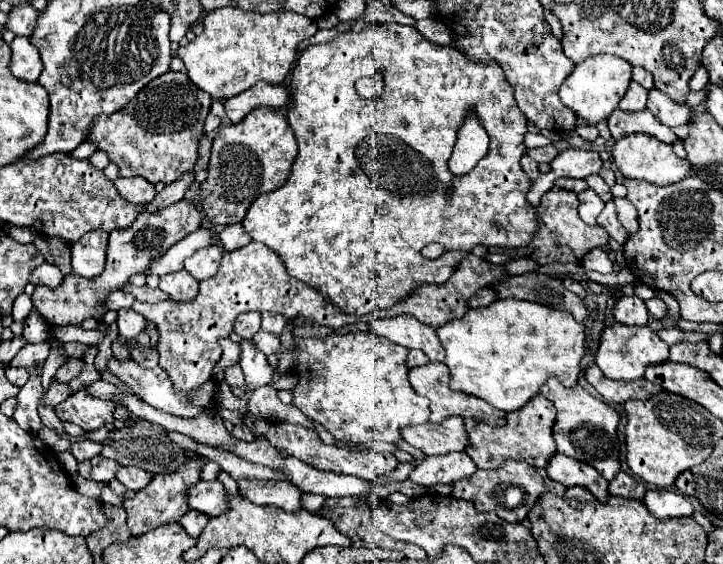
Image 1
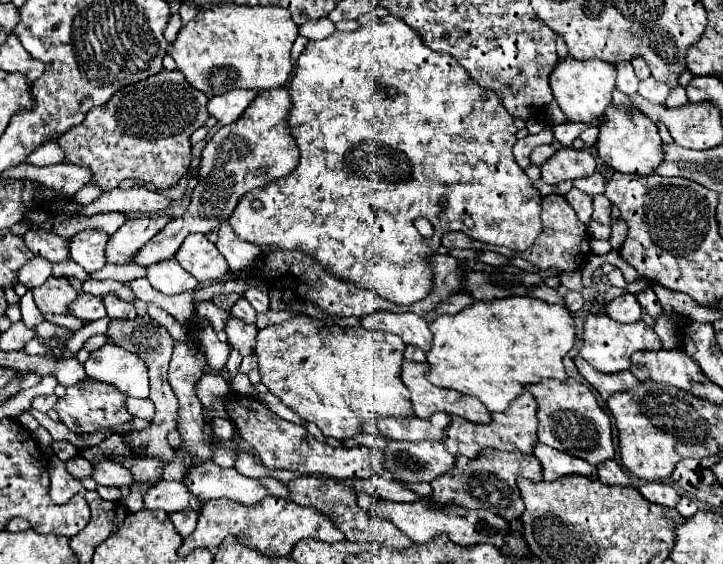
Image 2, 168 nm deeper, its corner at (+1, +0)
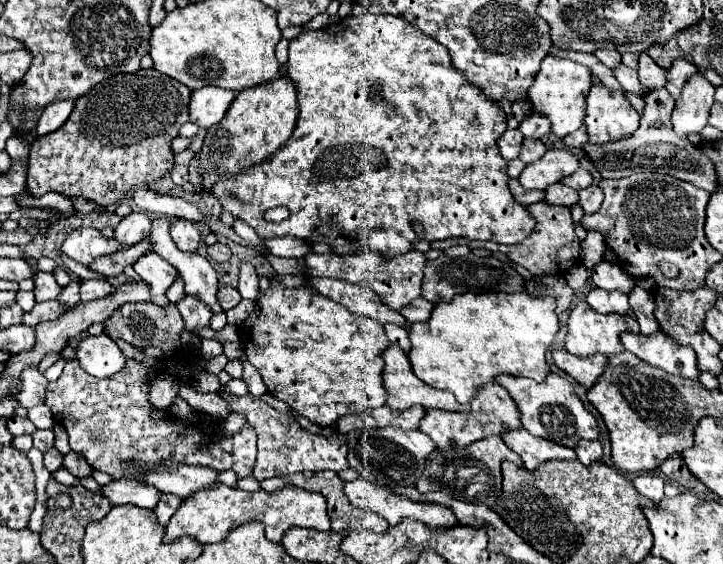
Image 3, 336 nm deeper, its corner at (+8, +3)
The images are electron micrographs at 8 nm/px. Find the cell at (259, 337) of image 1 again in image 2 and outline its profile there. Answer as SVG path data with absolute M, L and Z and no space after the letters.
M298 316L282 324L266 326L258 332L254 354L258 356L262 384L270 388L286 406L298 412L304 420L314 422L324 436L332 436L340 442L364 434L364 424L380 418L414 416L408 388L400 378L406 344L396 334L384 334L376 330L324 326L320 320Z

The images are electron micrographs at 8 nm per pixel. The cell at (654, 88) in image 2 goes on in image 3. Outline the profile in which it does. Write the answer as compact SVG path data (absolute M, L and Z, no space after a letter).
M619 65L617 69L613 69L613 77L619 81L619 85L625 91L633 91L633 93L641 95L641 85L637 85L637 71L633 71L625 65Z

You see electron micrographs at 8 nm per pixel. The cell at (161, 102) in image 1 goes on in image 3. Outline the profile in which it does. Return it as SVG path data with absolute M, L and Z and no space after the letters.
M155 69L113 75L107 81L95 85L87 95L75 101L75 107L63 127L33 141L27 169L27 191L33 197L55 191L63 197L83 197L103 207L119 205L131 187L145 187L153 183L153 179L159 179L171 171L171 141L177 137L179 127L189 121L189 95L191 89L187 89L183 83L177 83L175 79L169 79L167 75L161 75Z

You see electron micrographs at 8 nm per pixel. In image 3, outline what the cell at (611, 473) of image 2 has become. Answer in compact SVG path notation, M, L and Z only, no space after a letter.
M579 439L575 445L575 453L577 459L583 465L589 465L591 461L601 461L603 459L603 449L599 441L587 441L587 439Z

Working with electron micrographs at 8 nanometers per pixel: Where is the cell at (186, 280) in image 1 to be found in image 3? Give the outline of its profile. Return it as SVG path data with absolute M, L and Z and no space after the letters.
M147 251L133 263L133 269L143 281L151 285L153 303L169 303L165 297L165 291L175 281L175 275L177 275L177 269L173 265L165 263L165 259L161 259L155 251Z

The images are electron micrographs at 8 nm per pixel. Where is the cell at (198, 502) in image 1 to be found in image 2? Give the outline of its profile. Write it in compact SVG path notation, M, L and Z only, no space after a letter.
M158 482L144 496L144 508L160 508L168 514L178 510L202 510L202 500L192 494L184 482Z

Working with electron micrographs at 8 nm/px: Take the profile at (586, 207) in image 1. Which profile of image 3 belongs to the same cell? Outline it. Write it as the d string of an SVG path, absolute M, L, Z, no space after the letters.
M561 183L557 185L549 185L545 189L545 203L549 205L573 205L577 203L577 191L573 191L571 187L565 187Z

